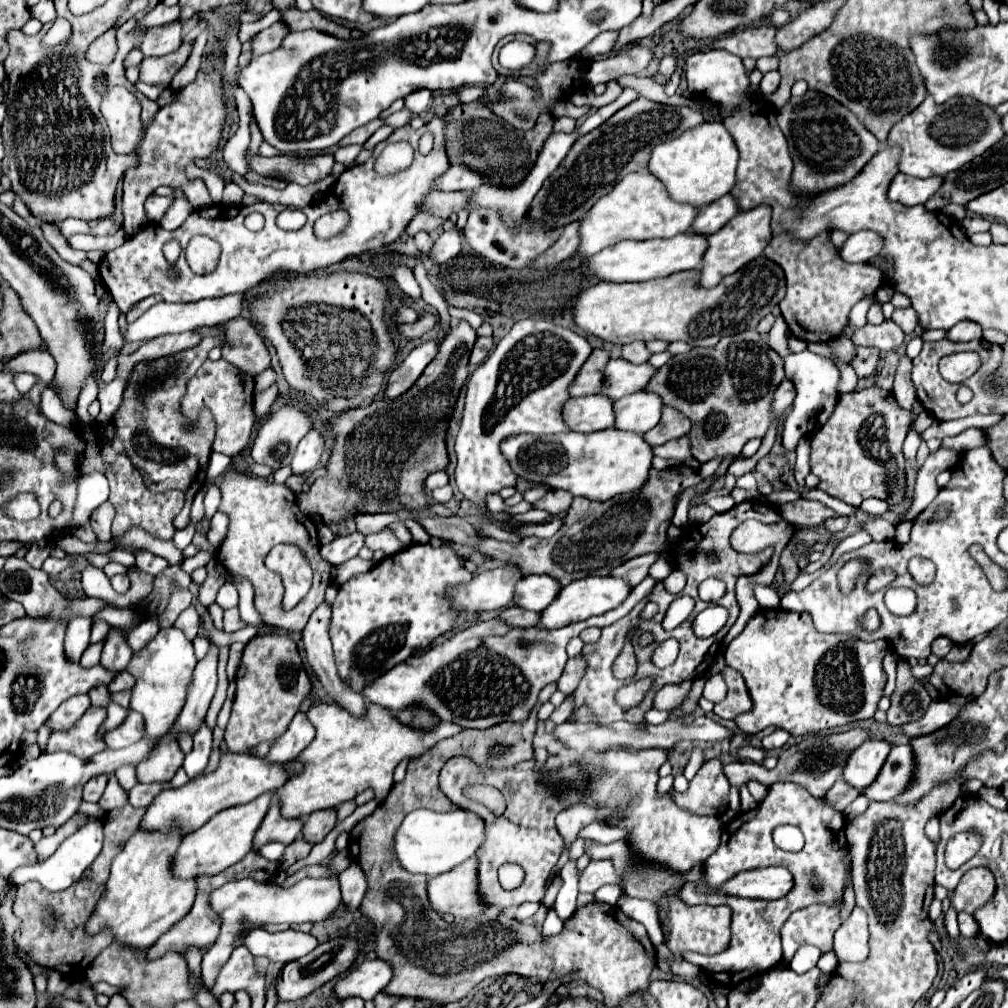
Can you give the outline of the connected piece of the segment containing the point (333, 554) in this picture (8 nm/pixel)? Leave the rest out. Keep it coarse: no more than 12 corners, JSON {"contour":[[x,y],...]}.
{"contour":[[356,532],[321,546],[333,565],[356,557],[365,536]]}

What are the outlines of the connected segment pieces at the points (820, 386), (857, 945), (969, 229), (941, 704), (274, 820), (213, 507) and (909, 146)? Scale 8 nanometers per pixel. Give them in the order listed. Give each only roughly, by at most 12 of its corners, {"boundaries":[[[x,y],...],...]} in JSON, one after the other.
{"boundaries":[[[809,350],[785,358],[797,388],[783,450],[815,434],[835,410],[841,372]],[[853,908],[835,934],[839,962],[869,955],[867,914]],[[987,218],[961,220],[967,236],[975,232],[987,232],[991,222]],[[935,700],[921,720],[901,726],[911,738],[945,728],[963,706]],[[273,796],[253,846],[291,844],[303,830],[301,818],[287,820]],[[211,486],[205,494],[205,518],[219,510],[221,492]],[[957,96],[895,124],[899,170],[945,176],[1005,136],[995,108]]]}

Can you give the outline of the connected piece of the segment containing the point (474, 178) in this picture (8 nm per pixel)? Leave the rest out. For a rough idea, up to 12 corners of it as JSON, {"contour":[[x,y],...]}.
{"contour":[[463,164],[451,166],[437,180],[443,192],[475,190],[487,180]]}

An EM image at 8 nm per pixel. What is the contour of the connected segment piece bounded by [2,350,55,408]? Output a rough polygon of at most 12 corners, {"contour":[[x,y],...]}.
{"contour":[[45,350],[27,352],[3,366],[2,372],[37,376],[28,398],[41,408],[41,392],[49,388],[55,360]]}

